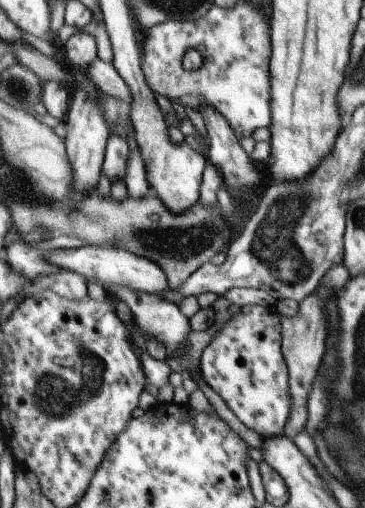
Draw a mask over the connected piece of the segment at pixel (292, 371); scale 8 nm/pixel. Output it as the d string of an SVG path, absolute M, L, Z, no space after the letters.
M334 265L326 277L324 277L324 287L318 287L316 291L299 302L299 310L296 316L291 318L282 318L283 333L281 335L281 351L283 352L284 359L286 360L289 371L289 394L292 395L292 409L286 421L286 437L294 439L296 435L302 433L304 425L306 425L306 413L308 413L308 397L312 393L312 383L316 377L316 371L320 367L322 361L322 353L326 347L326 317L322 315L322 307L320 303L324 301L324 295L328 295L326 291L330 289L340 289L344 285L344 281L348 279L348 271L344 265Z

